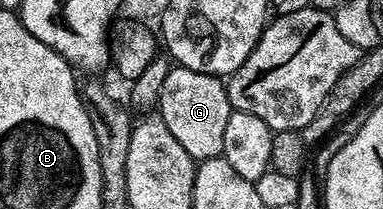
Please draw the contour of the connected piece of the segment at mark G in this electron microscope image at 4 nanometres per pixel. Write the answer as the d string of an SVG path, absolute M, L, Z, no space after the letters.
M175 65L161 83L161 95L157 102L157 116L169 127L173 139L189 151L196 162L223 156L225 126L233 112L227 87L222 77L214 77L201 71L193 71L184 65Z

